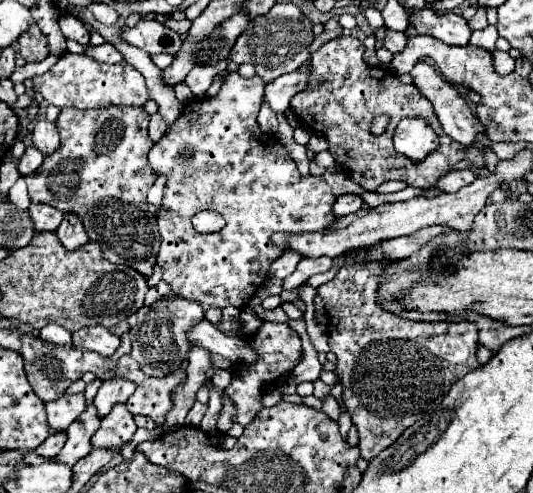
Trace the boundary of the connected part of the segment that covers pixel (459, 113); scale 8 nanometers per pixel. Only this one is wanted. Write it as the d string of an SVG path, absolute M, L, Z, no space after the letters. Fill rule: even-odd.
M419 61L419 63L413 67L411 77L413 77L415 87L433 103L433 109L435 109L435 113L437 113L437 117L439 117L439 123L441 123L443 131L445 131L451 139L459 141L459 143L465 145L465 147L473 145L473 143L475 143L475 135L477 135L479 131L483 131L483 125L479 123L479 119L475 117L475 113L471 111L471 107L467 105L467 101L461 97L461 93L459 93L451 83L447 83L431 65L427 65L427 63L423 63L423 61Z

